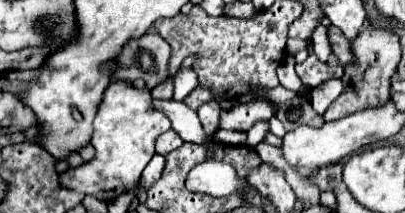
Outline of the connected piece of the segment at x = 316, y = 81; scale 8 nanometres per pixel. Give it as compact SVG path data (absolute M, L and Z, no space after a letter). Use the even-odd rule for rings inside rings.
M311 38L307 40L307 50L309 50L309 56L305 62L297 64L297 72L303 80L305 86L309 88L317 88L319 84L331 80L331 78L341 78L343 76L343 68L341 66L331 66L331 64L323 64L317 60L317 56L313 54L313 42Z

